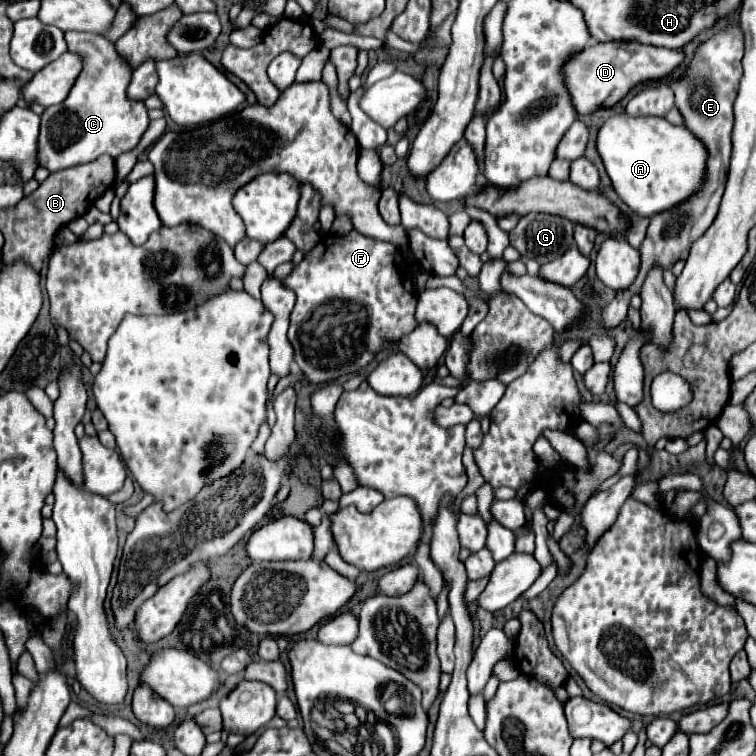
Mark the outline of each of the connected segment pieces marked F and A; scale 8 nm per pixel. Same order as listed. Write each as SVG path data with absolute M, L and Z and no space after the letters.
M352 230L346 236L324 236L310 252L304 254L302 262L292 268L282 284L292 288L296 294L296 306L290 314L288 340L294 346L296 364L312 384L324 384L348 374L358 374L376 358L384 340L400 340L400 336L408 334L418 324L414 318L414 284L412 278L406 278L406 284L402 282L398 248L390 242L372 240L358 230Z
M626 114L608 118L598 132L598 152L604 160L606 172L612 180L616 194L630 206L630 210L638 216L652 218L664 210L672 210L672 206L684 204L688 198L702 190L702 182L706 180L708 166L708 150L702 146L700 138L696 138L684 126L674 126L664 118L628 118Z

